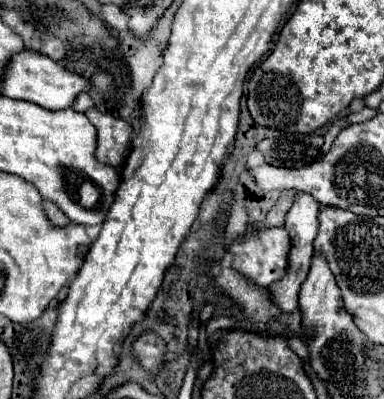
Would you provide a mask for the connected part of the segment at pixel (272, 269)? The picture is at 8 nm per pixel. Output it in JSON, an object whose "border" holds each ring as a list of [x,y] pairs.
{"border":[[[271,227],[271,229],[255,229],[251,231],[251,237],[237,239],[231,247],[231,253],[235,253],[233,269],[239,271],[243,277],[253,281],[255,285],[269,287],[273,281],[279,281],[285,277],[289,267],[289,251],[291,251],[291,237],[283,227]]]}

